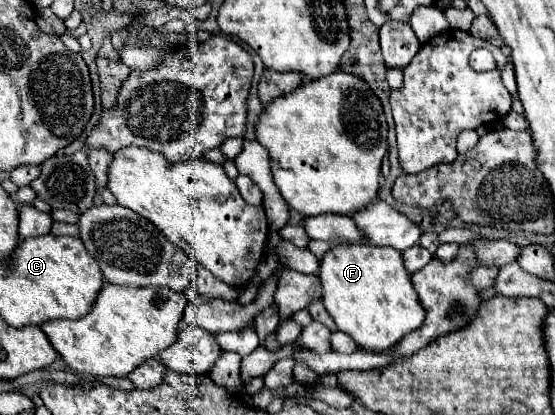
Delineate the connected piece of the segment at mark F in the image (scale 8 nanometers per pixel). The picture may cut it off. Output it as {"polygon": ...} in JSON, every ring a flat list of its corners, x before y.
{"polygon":[[367,242,339,244,321,260,319,278,323,284,321,300,327,312,337,328,349,334,357,348,365,352,391,350,425,320,425,308,413,290,401,252,389,246,369,246]]}

